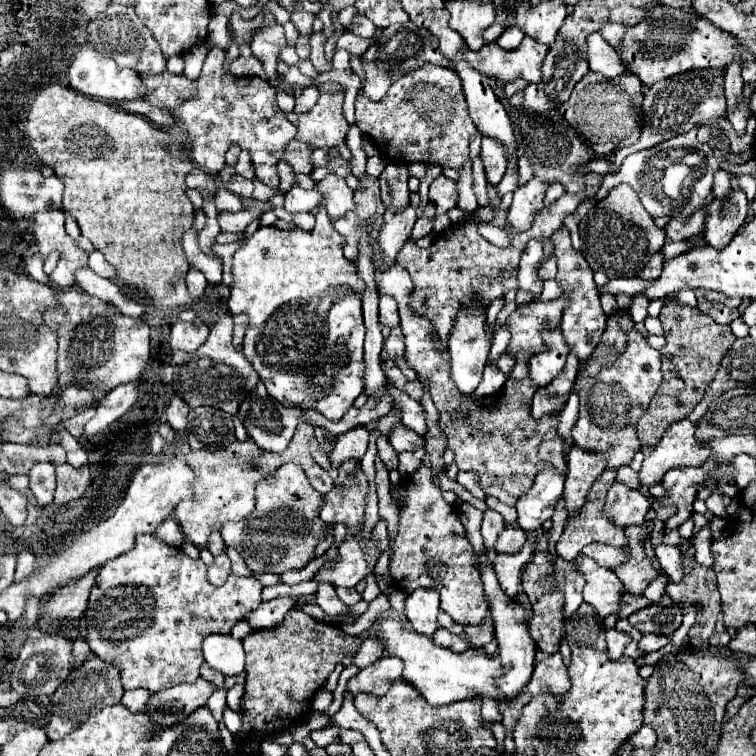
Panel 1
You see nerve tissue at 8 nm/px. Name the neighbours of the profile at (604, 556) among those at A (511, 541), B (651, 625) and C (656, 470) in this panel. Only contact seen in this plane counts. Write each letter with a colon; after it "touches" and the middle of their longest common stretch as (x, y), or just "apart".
A: apart
B: apart
C: apart

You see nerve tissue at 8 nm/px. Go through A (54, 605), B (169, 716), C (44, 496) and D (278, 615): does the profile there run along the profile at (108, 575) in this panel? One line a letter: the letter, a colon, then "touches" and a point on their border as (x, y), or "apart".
A: touches (90, 591)
B: touches (176, 685)
C: apart
D: touches (251, 610)

